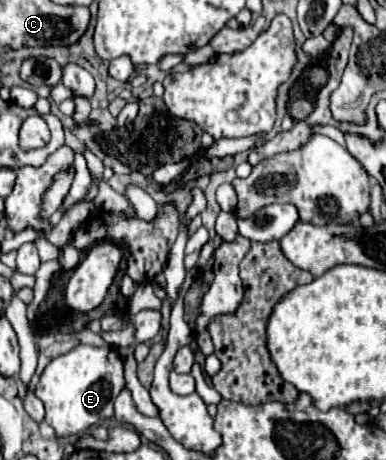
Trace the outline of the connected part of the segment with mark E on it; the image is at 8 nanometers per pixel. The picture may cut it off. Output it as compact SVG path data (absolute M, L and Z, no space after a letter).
M79 343L70 352L56 356L42 372L34 394L44 402L46 424L56 430L56 436L84 434L92 424L114 414L114 398L124 388L124 366L116 348L104 344Z

